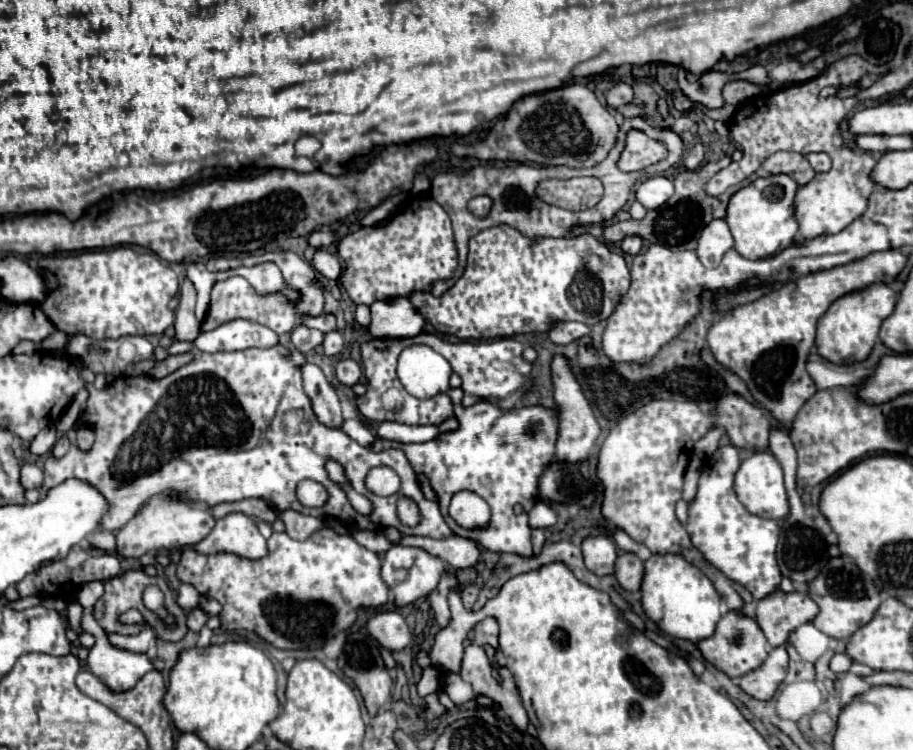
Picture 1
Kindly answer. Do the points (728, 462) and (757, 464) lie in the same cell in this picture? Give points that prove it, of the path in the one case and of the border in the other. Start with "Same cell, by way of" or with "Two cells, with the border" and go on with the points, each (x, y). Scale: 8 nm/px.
Two cells, with the border (744, 457), (734, 481), (734, 489), (740, 503), (750, 513), (758, 515), (758, 517), (780, 522)

